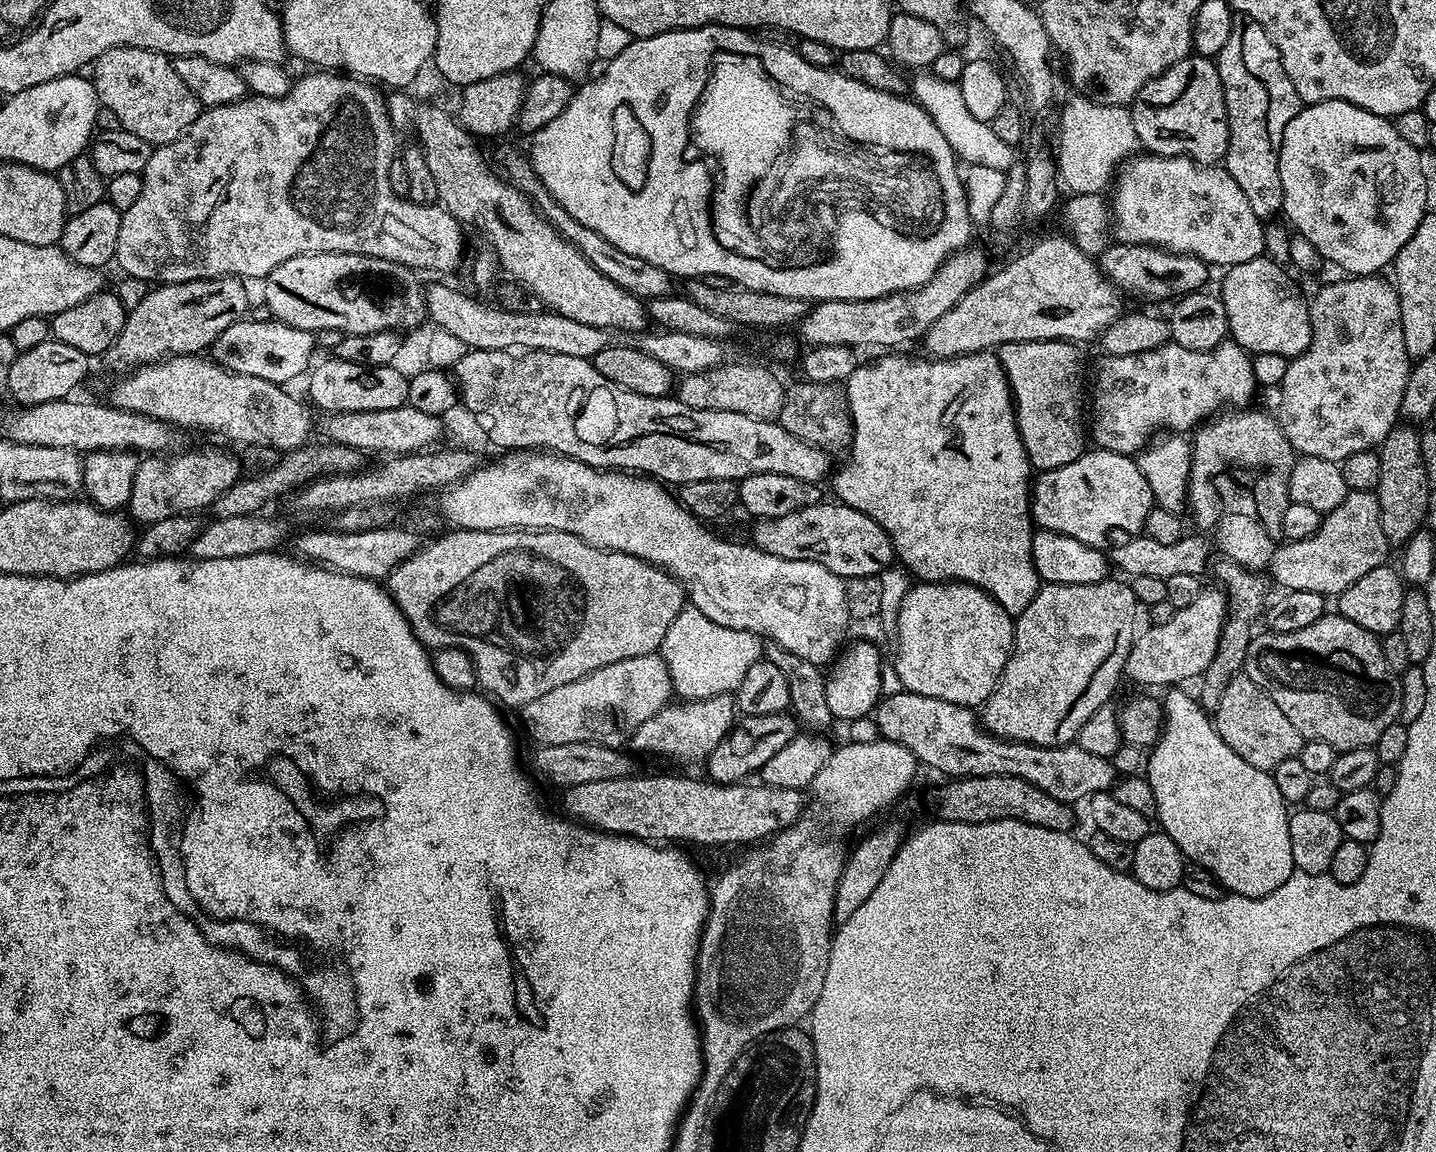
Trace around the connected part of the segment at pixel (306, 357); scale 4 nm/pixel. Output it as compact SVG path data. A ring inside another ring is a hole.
M243 318L223 330L210 347L210 356L232 372L266 378L266 382L288 386L291 380L298 379L300 375L301 379L309 371L313 363L312 351L316 352L317 348L317 337L311 332L284 324L275 318L266 322Z

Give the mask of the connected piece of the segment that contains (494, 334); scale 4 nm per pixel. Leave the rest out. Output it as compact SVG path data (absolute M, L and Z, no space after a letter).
M429 283L424 290L424 307L427 319L433 320L436 328L446 330L446 334L455 334L462 342L466 342L469 350L553 352L570 354L570 358L591 360L598 350L606 350L618 340L617 333L611 328L585 326L582 322L574 322L574 318L566 318L551 310L511 312L499 306L490 308L448 284Z

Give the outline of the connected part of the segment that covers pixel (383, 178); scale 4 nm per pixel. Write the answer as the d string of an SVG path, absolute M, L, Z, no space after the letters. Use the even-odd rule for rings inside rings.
M332 70L309 72L312 73L301 80L293 79L292 88L284 96L268 98L248 94L233 104L204 108L200 117L177 140L153 147L150 162L146 162L142 173L142 195L134 201L134 206L130 206L130 210L120 213L114 264L115 267L121 268L120 272L124 276L145 280L152 286L195 280L217 280L222 276L235 276L248 282L260 282L278 266L282 266L282 262L311 252L366 254L405 264L413 270L425 268L428 272L448 272L451 268L459 266L460 259L464 256L465 232L460 221L439 203L415 204L413 200L394 194L390 188L389 171L392 160L398 156L398 132L392 127L392 120L388 117L385 93L375 83L351 74L337 74Z

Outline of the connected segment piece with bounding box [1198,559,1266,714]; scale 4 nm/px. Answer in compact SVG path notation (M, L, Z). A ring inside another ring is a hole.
M1221 559L1220 565L1216 568L1216 576L1219 587L1226 593L1229 613L1224 622L1224 629L1220 635L1218 642L1218 650L1214 654L1214 658L1210 662L1210 666L1206 666L1202 677L1200 692L1198 691L1198 699L1200 707L1209 714L1215 714L1218 710L1218 702L1222 702L1222 694L1226 690L1226 686L1230 686L1230 682L1244 671L1244 663L1246 662L1246 654L1248 653L1248 644L1252 641L1254 629L1252 623L1256 619L1261 619L1262 613L1266 608L1266 599L1264 600L1264 580L1259 571L1251 568L1243 568L1242 565L1234 563L1232 560Z

